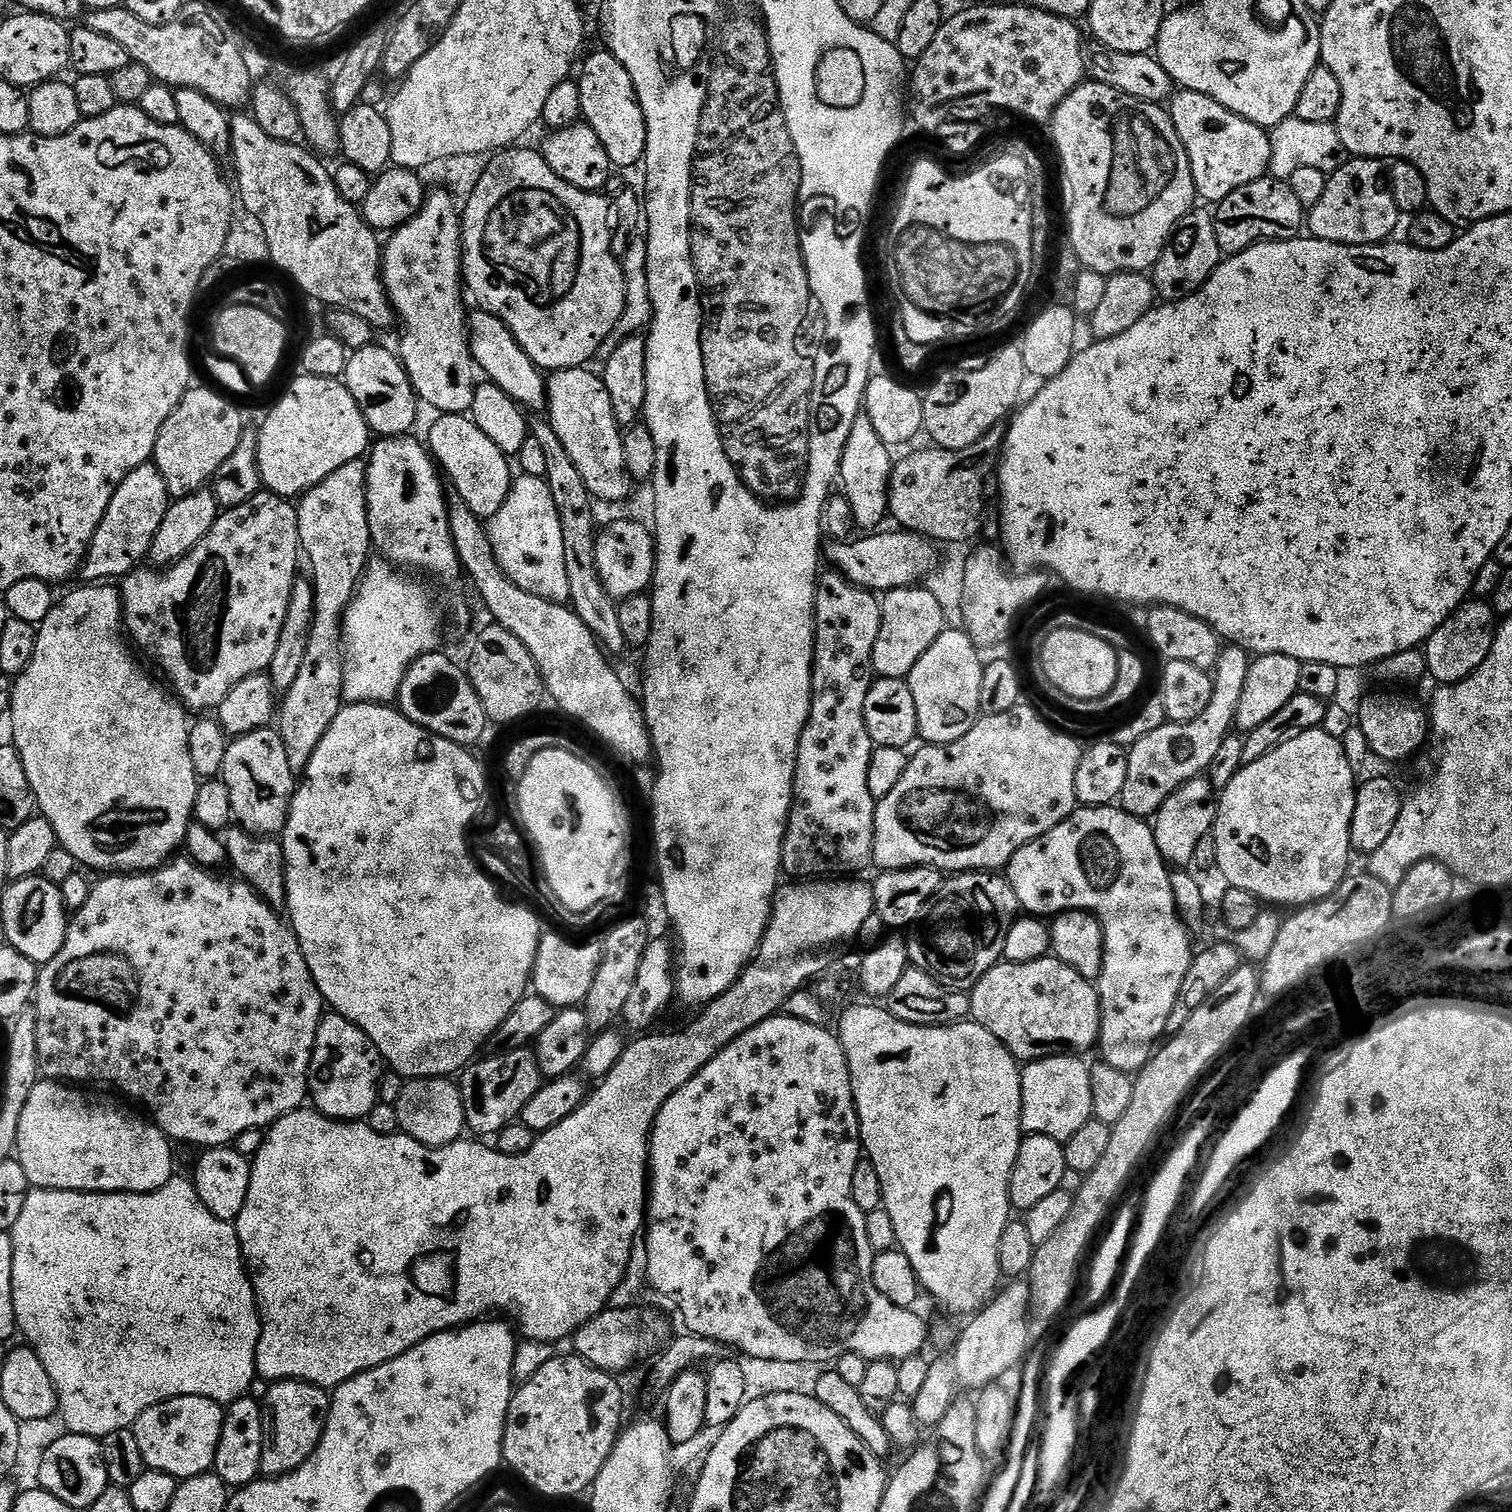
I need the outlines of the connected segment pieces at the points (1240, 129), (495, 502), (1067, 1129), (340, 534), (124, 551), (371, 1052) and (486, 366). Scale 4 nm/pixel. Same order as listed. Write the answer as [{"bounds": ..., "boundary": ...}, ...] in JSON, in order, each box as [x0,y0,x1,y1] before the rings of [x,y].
[{"bounds":[1170,90,1270,202],"boundary":[[[1180,90],[1171,97],[1171,104],[1170,115],[1174,122],[1174,130],[1178,130],[1178,138],[1188,155],[1196,195],[1201,201],[1219,202],[1225,200],[1234,190],[1238,190],[1255,180],[1261,180],[1266,175],[1270,135],[1265,129],[1259,128],[1254,122],[1250,122],[1230,110],[1226,110],[1226,106],[1214,102],[1214,98],[1210,98],[1206,94]]]},{"bounds":[426,414,514,522],"boundary":[[[444,414],[435,422],[426,447],[433,461],[442,469],[447,483],[462,494],[462,502],[466,502],[476,516],[487,522],[502,510],[502,502],[506,502],[512,489],[514,468],[512,472],[508,465],[511,464],[509,457],[498,450],[482,430],[478,430],[471,418],[464,414]]]},{"bounds":[1020,1054,1093,1141],"boundary":[[[1076,1054],[1047,1056],[1023,1065],[1020,1073],[1022,1086],[1022,1114],[1020,1126],[1025,1133],[1034,1136],[1049,1136],[1058,1141],[1074,1138],[1086,1122],[1093,1119],[1092,1091],[1089,1065],[1080,1061]]]},{"bounds":[278,459,373,773],"boundary":[[[363,459],[346,462],[334,474],[330,474],[318,486],[299,497],[296,513],[298,514],[298,534],[300,547],[306,560],[312,563],[310,579],[316,590],[316,617],[312,620],[310,642],[306,646],[306,658],[302,658],[302,666],[298,669],[298,678],[294,678],[294,686],[283,693],[282,703],[278,708],[278,731],[282,738],[282,746],[286,746],[286,758],[290,762],[290,770],[303,773],[310,762],[314,750],[318,750],[318,742],[322,742],[322,734],[330,730],[330,722],[338,718],[340,709],[345,707],[344,699],[344,653],[340,642],[340,622],[348,604],[356,594],[364,569],[373,555],[372,535],[368,521],[366,506],[366,474],[368,469]]]},{"bounds":[78,462,170,582],"boundary":[[[149,462],[138,466],[114,490],[114,498],[110,498],[110,506],[92,535],[92,544],[84,556],[78,573],[84,582],[112,582],[112,579],[123,578],[129,572],[135,572],[140,560],[152,551],[152,543],[158,534],[158,526],[162,526],[162,518],[166,518],[166,510],[170,503],[168,487],[155,463]]]},{"bounds":[308,1011,381,1121],"boundary":[[[329,1011],[320,1019],[318,1034],[314,1038],[314,1054],[310,1058],[308,1067],[308,1095],[315,1111],[329,1116],[331,1120],[363,1121],[378,1103],[381,1071],[380,1052],[374,1046],[374,1042],[370,1042],[368,1035],[358,1030],[358,1026],[354,1026],[349,1020],[333,1011]]]},{"bounds":[468,310,548,414],"boundary":[[[483,310],[473,311],[468,317],[468,326],[470,329],[470,347],[472,349],[472,359],[475,367],[481,373],[485,372],[487,379],[493,384],[497,384],[499,388],[506,394],[510,394],[510,398],[521,408],[531,410],[533,413],[540,414],[548,407],[548,390],[546,387],[546,376],[539,366],[526,354],[526,350],[522,350],[520,343],[514,338],[514,334],[510,334],[510,330],[504,323]]]}]

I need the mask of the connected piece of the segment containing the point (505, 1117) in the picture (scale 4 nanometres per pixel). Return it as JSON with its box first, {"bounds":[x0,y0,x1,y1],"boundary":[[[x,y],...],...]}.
{"bounds":[458,1047,542,1138],"boundary":[[[531,1047],[488,1054],[485,1057],[485,1060],[480,1058],[469,1064],[458,1076],[464,1122],[467,1131],[476,1138],[495,1137],[497,1132],[513,1123],[523,1113],[526,1102],[530,1102],[530,1098],[538,1094],[542,1083],[536,1053]]]}

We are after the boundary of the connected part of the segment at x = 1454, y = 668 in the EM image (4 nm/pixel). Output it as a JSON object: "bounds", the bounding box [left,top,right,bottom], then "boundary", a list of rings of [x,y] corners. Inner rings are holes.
{"bounds":[1422,598,1494,685],"boundary":[[[1480,598],[1469,599],[1448,616],[1446,622],[1442,622],[1442,626],[1438,626],[1438,630],[1434,630],[1432,637],[1423,645],[1422,651],[1428,663],[1427,675],[1433,676],[1437,685],[1462,682],[1474,674],[1482,662],[1486,662],[1493,635],[1494,613],[1491,603]]]}

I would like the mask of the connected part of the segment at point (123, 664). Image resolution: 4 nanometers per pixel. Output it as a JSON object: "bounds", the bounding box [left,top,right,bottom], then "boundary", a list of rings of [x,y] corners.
{"bounds":[10,586,201,874],"boundary":[[[112,586],[80,587],[84,588],[74,589],[61,604],[60,601],[53,603],[50,614],[38,625],[34,658],[30,658],[30,666],[26,666],[24,673],[15,677],[12,686],[12,703],[10,705],[12,737],[10,740],[22,758],[22,766],[26,766],[26,778],[30,778],[32,798],[39,815],[48,820],[50,826],[54,826],[57,845],[70,850],[70,854],[74,854],[77,865],[83,866],[85,869],[97,868],[100,874],[150,872],[162,864],[167,864],[181,851],[186,838],[186,830],[193,819],[194,798],[198,794],[201,781],[194,770],[194,762],[190,762],[189,713],[167,687],[164,687],[165,689],[159,688],[140,669],[139,662],[128,653],[129,645],[126,643],[126,636],[122,631],[124,628],[124,606],[121,593],[117,589],[115,592]]]}

